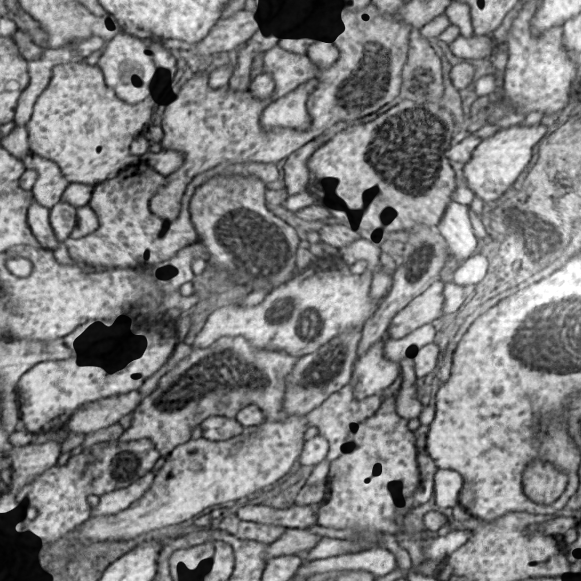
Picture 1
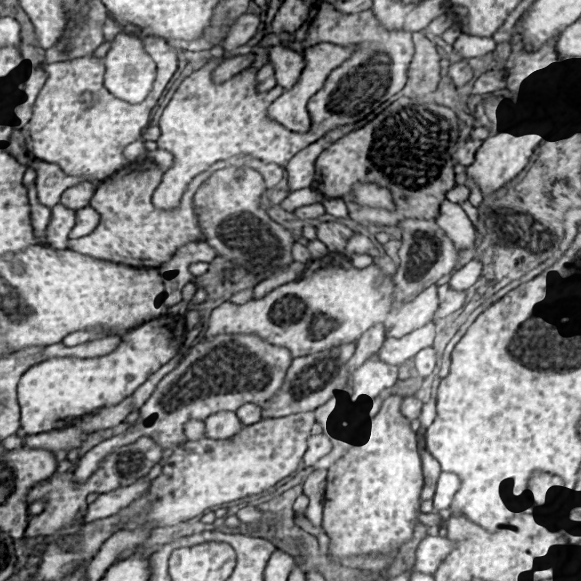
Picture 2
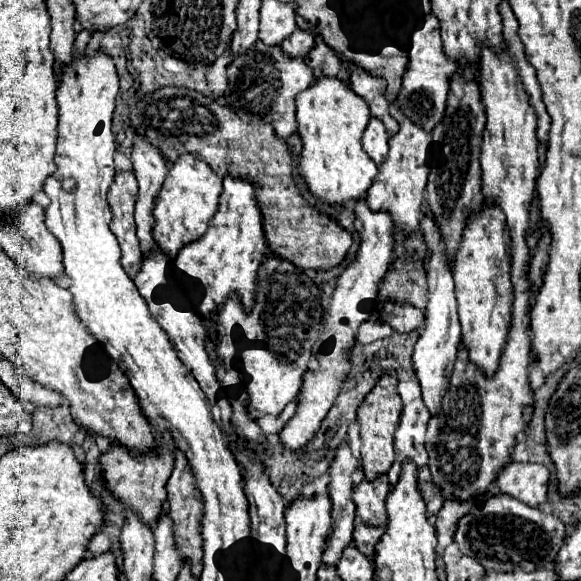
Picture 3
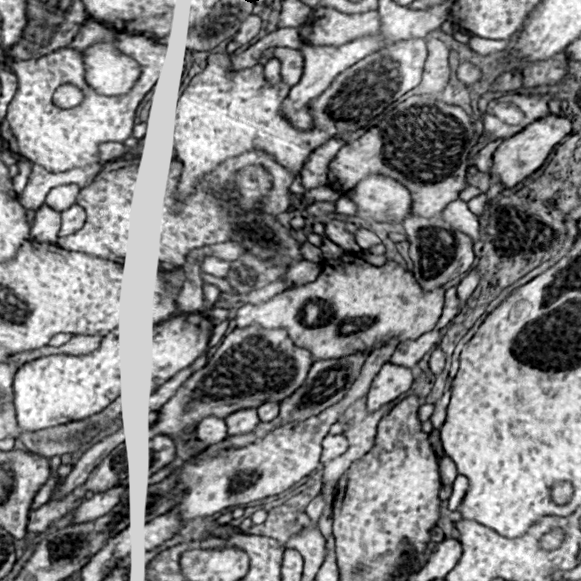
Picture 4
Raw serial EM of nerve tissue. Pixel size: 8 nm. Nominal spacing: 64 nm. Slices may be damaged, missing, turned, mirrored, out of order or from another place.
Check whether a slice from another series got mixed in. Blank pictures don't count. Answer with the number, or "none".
3

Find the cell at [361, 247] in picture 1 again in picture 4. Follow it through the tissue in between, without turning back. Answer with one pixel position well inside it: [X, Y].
[366, 240]

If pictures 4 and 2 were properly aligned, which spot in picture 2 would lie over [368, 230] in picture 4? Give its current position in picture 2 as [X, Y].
[356, 229]

